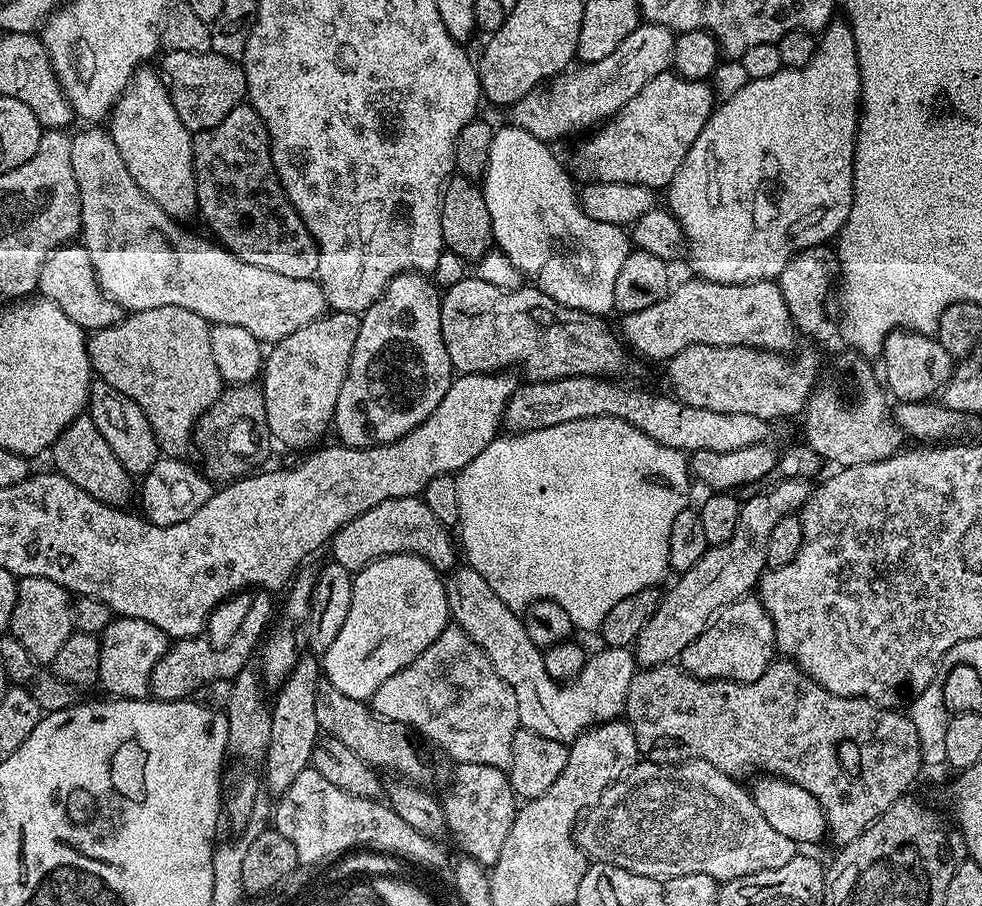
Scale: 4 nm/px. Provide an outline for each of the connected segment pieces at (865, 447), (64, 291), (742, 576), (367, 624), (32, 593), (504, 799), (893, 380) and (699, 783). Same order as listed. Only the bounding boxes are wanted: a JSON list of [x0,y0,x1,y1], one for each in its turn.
[[802,350,906,468],[38,242,126,330],[634,478,810,668],[322,552,449,702],[11,576,74,666],[442,764,518,866],[882,330,954,401],[574,760,798,882]]

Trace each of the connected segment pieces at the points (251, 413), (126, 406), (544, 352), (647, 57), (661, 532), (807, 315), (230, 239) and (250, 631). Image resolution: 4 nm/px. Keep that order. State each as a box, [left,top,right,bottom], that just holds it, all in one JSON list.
[[192,383,274,484],[86,379,161,474],[440,274,626,381],[511,23,677,142],[456,416,690,629],[778,247,838,340],[192,103,318,280],[150,590,273,700]]

